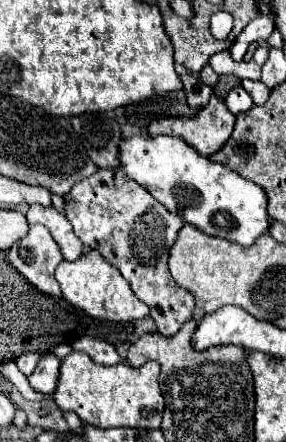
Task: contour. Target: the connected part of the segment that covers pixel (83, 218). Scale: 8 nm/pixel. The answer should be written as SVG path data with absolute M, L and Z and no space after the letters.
M98 169L92 177L76 183L72 193L64 197L64 203L66 217L80 241L100 251L122 273L136 297L150 307L158 331L168 337L174 335L196 309L192 295L174 283L166 267L168 249L184 225L180 215L170 213L146 187L124 175L122 169Z

